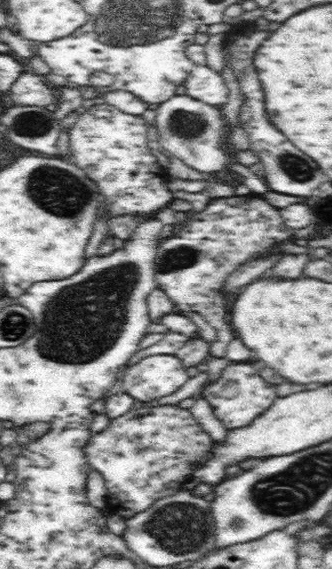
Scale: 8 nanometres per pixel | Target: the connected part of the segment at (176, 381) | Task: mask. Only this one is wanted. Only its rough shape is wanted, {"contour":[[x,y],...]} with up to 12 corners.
{"contour":[[175,355],[142,357],[121,392],[136,404],[178,391],[190,376]]}

